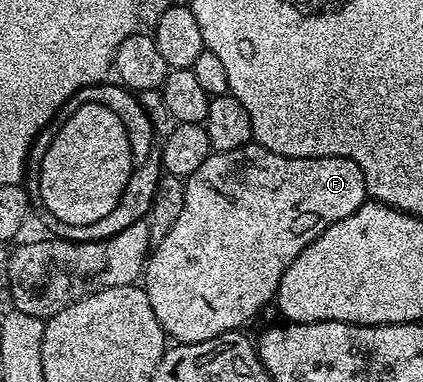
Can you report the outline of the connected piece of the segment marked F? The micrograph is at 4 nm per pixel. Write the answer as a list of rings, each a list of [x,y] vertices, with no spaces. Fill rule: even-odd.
[[[254,143],[237,151],[212,151],[185,184],[185,207],[177,223],[152,248],[141,278],[157,323],[168,338],[184,345],[242,330],[246,321],[272,304],[289,263],[334,221],[353,215],[369,197],[365,175],[353,159],[286,157]]]

